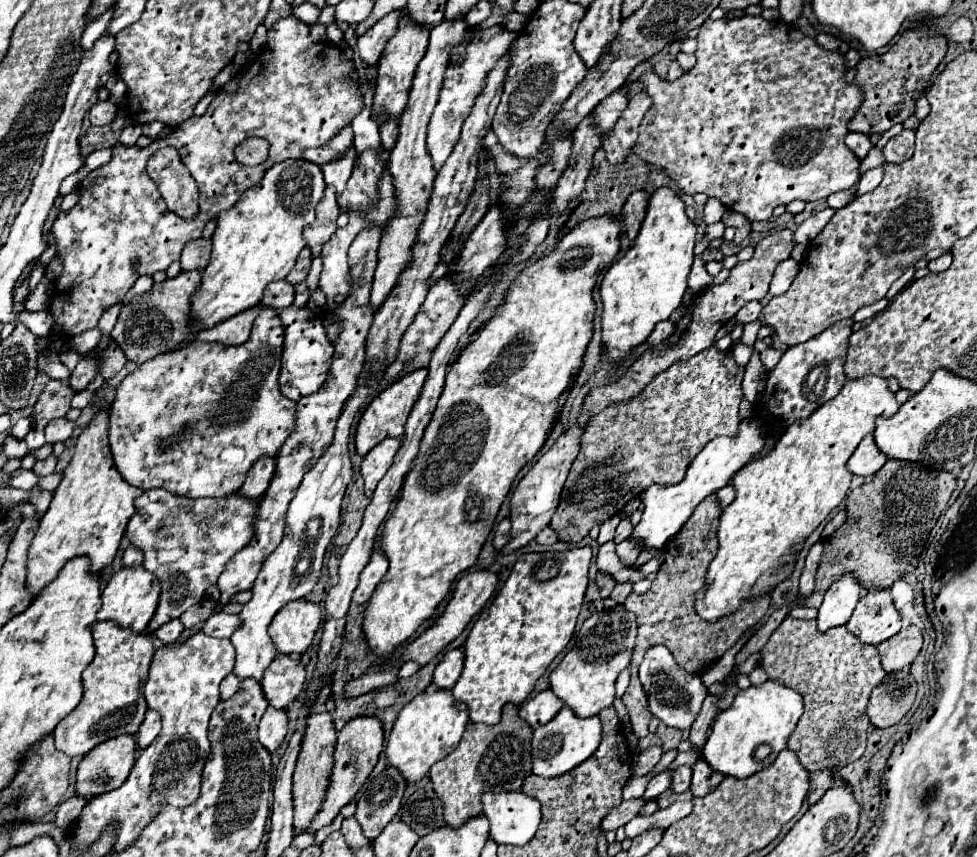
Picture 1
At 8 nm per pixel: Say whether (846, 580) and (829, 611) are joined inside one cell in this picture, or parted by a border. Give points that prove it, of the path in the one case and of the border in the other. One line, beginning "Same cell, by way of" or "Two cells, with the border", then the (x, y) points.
Same cell, by way of (837, 595)

